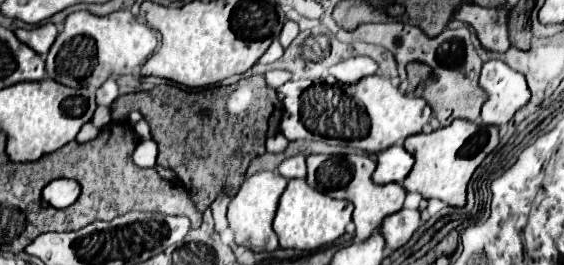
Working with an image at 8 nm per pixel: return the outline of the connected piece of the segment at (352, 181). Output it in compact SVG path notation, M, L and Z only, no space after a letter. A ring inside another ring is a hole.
M311 154L307 156L307 184L315 190L329 194L331 198L345 198L353 202L353 224L355 224L355 238L367 240L383 222L385 216L395 214L399 208L403 208L405 190L401 184L385 184L379 186L371 180L371 174L375 170L375 162L367 158L365 154L349 154L349 156L325 156L325 154Z

